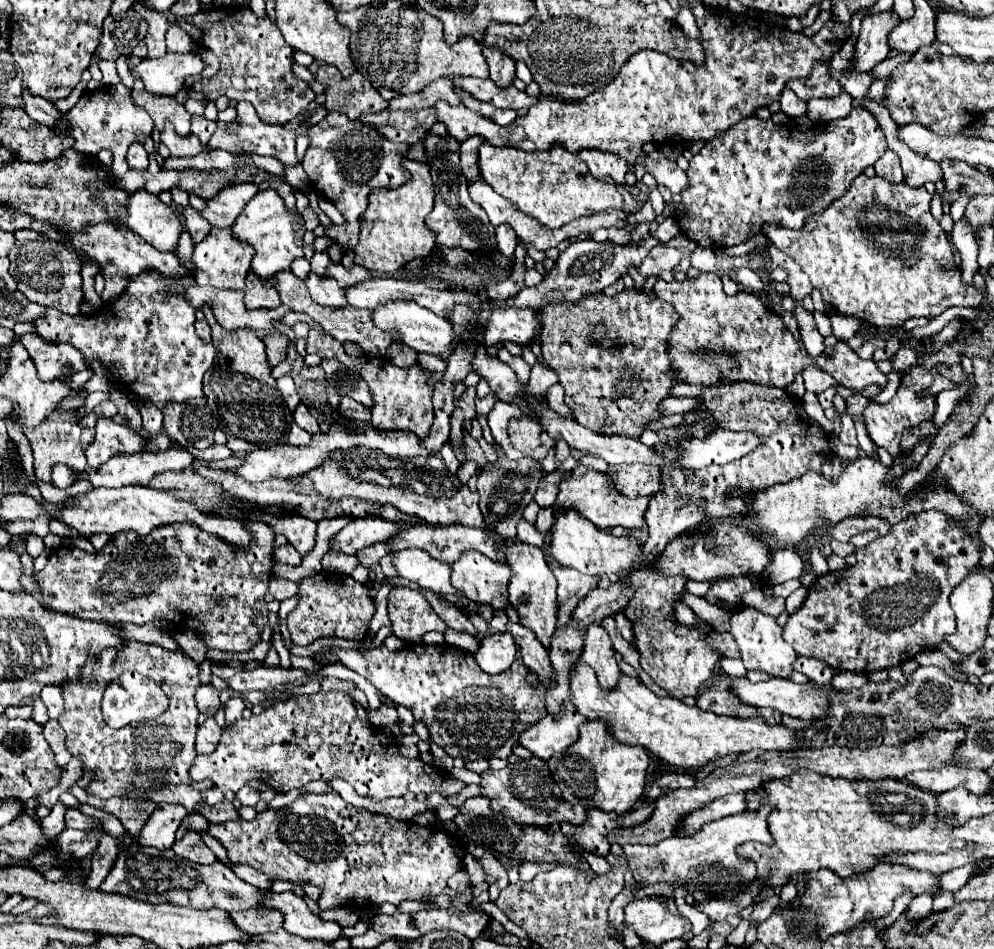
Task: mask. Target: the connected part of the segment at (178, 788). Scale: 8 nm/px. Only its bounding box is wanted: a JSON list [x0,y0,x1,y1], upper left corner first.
[147,784,203,814]

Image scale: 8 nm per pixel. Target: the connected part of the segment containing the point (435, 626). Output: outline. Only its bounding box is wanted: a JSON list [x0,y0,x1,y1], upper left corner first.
[387,586,445,644]

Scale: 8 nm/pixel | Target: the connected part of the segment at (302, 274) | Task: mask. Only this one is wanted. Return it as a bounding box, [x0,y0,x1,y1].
[291,257,311,280]

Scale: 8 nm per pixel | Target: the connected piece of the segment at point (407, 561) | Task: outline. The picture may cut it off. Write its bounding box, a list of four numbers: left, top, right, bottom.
[391,548,455,594]

